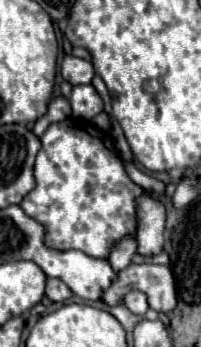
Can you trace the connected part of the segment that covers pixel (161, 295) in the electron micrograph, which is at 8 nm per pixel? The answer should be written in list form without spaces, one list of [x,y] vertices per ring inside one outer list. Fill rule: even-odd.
[[[143,263],[143,265],[129,265],[119,273],[119,279],[103,293],[103,303],[115,305],[121,295],[127,295],[127,291],[139,289],[147,293],[149,297],[149,307],[155,311],[169,313],[175,303],[175,281],[165,265],[153,265],[153,263]]]

